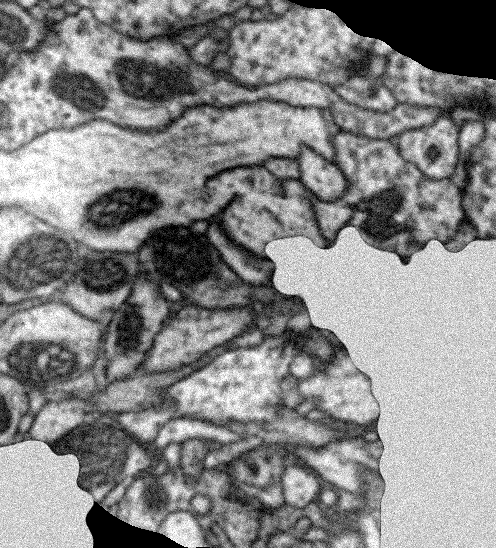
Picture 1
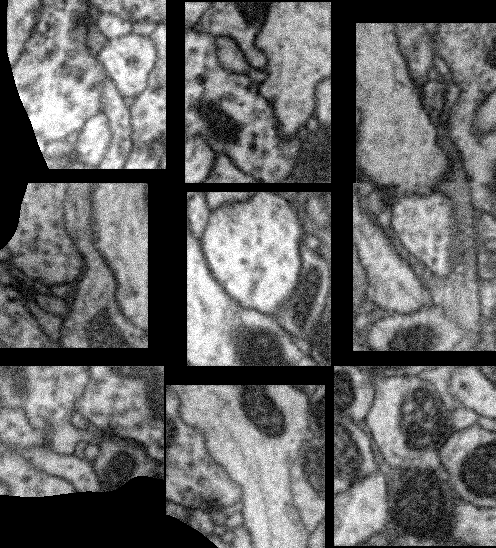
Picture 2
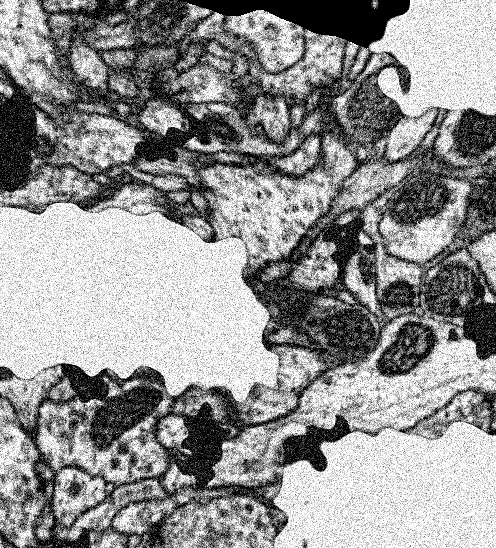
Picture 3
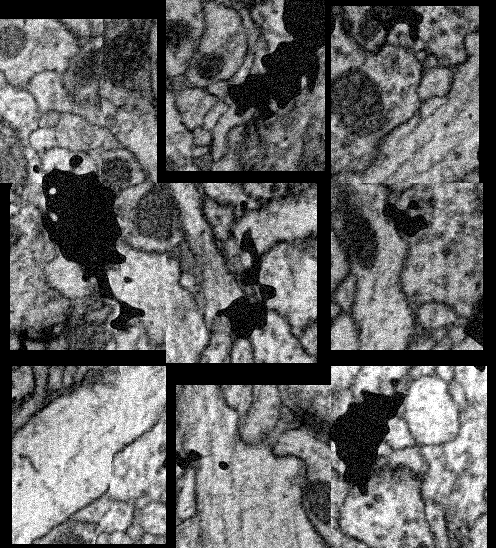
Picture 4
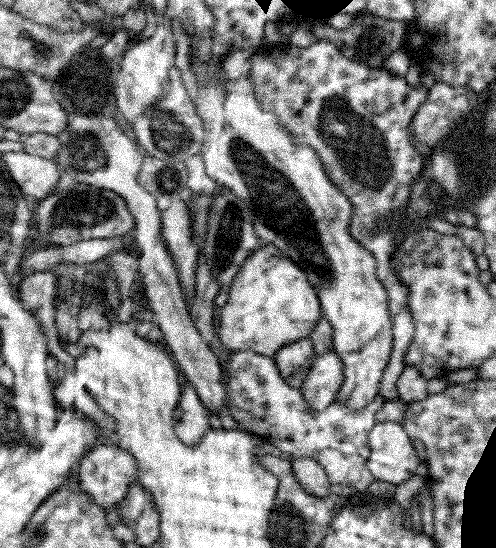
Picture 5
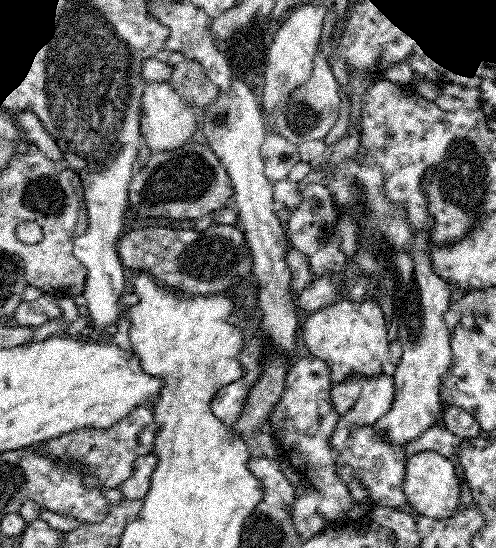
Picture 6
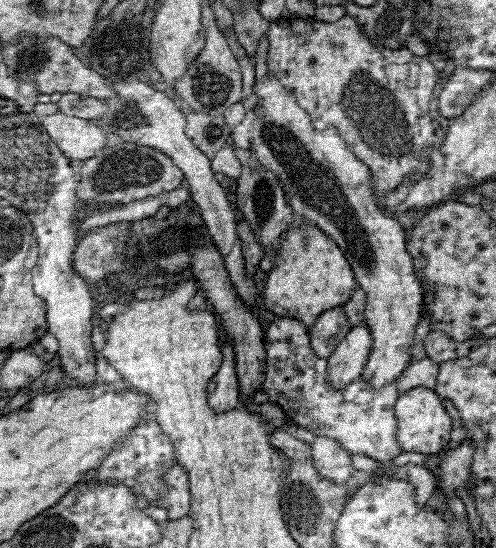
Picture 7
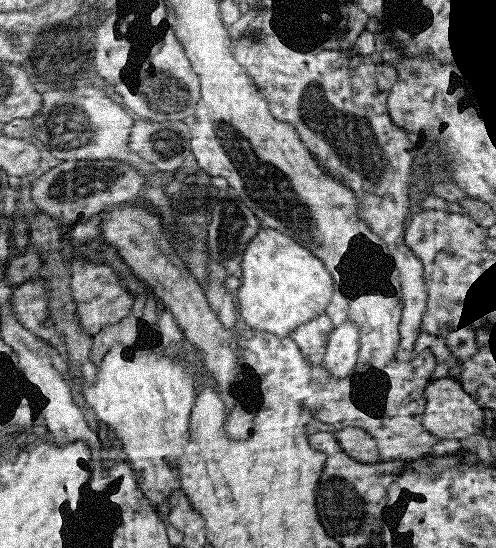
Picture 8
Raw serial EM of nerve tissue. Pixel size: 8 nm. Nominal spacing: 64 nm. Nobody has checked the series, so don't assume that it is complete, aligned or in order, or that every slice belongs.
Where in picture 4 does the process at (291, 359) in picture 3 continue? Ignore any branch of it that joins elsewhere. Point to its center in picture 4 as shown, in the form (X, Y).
(298, 281)

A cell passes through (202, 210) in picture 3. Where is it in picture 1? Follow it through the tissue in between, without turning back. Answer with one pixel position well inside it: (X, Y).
(292, 398)

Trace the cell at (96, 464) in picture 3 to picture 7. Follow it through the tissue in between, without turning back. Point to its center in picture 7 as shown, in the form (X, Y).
(363, 418)

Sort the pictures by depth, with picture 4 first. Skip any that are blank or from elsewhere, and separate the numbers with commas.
4, 6, 7, 5, 8, 2, 1, 3

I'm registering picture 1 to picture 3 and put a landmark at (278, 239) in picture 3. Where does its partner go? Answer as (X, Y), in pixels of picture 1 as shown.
(227, 366)

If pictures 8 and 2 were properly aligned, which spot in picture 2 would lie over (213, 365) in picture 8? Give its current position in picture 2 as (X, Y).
(325, 159)

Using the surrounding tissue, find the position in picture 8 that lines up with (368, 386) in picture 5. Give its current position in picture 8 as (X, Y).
(383, 360)

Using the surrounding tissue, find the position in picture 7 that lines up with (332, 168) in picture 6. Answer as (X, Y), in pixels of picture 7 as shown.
(255, 128)

